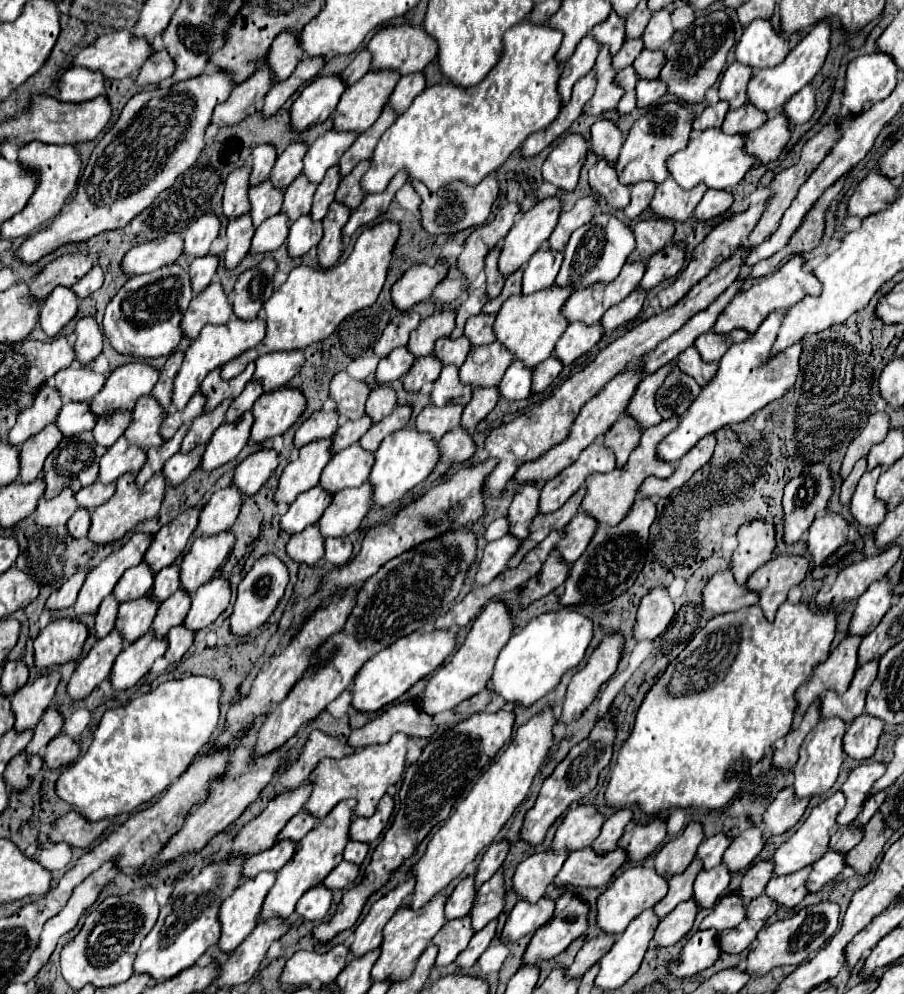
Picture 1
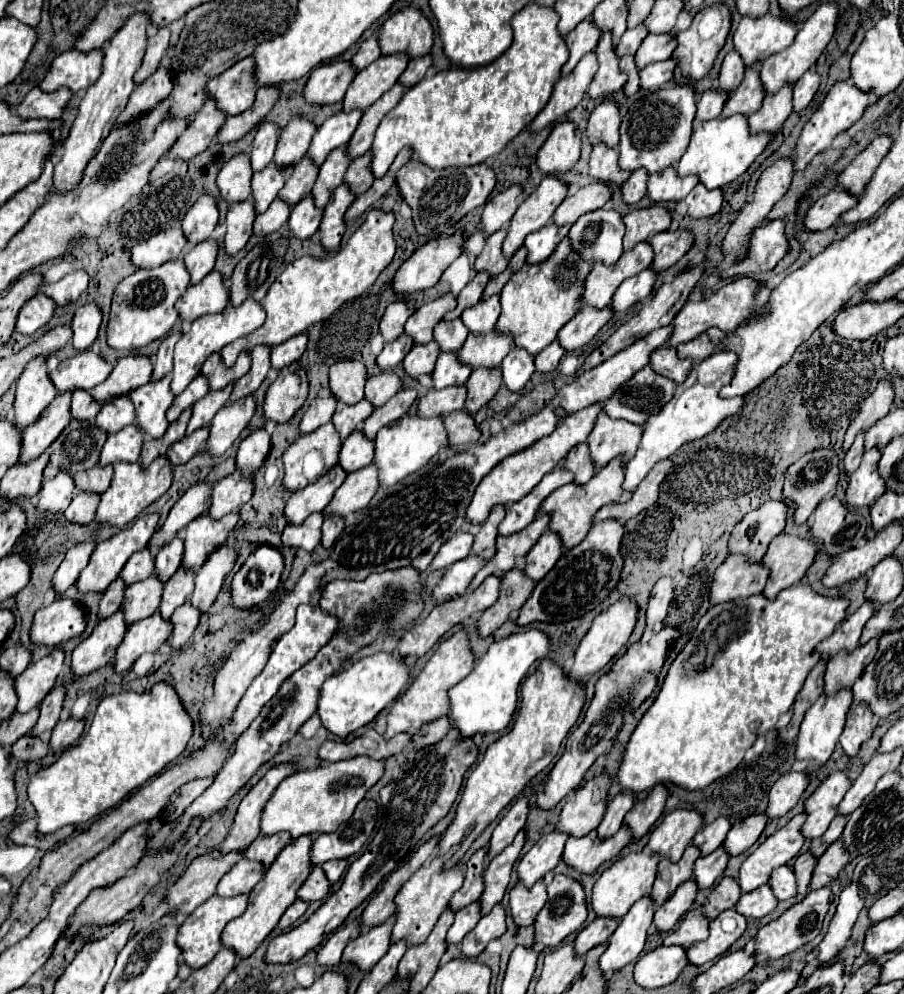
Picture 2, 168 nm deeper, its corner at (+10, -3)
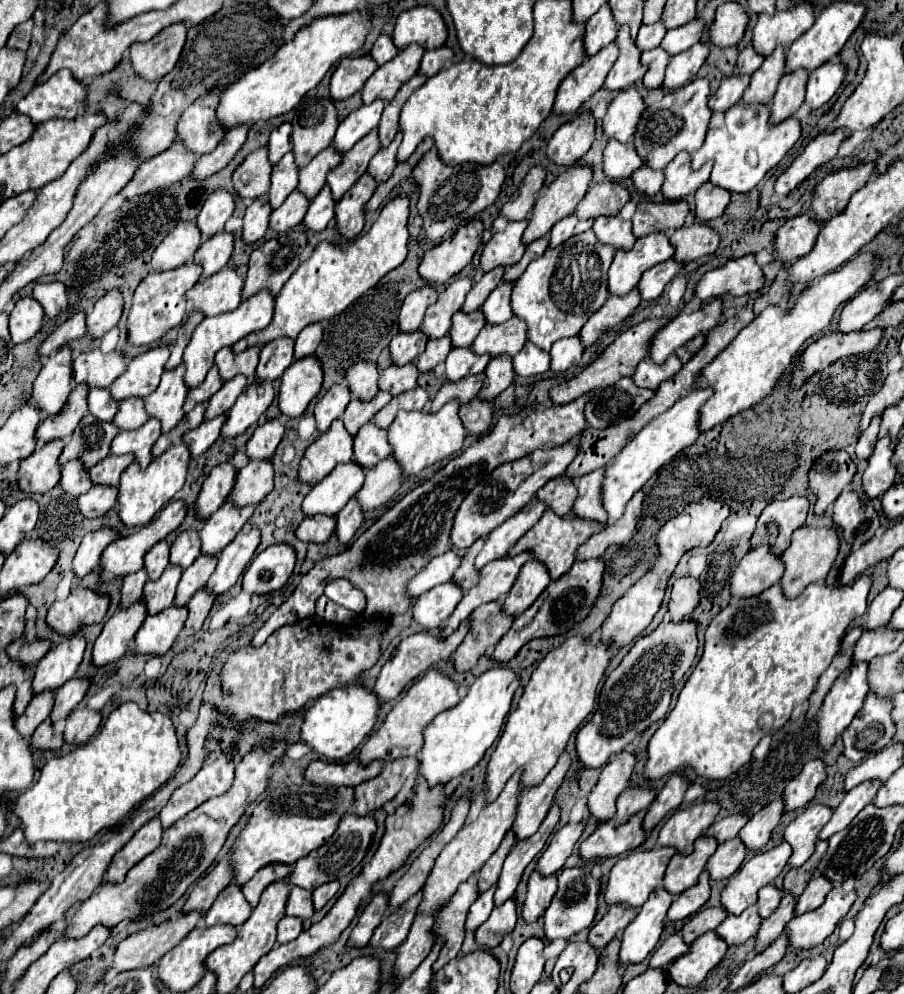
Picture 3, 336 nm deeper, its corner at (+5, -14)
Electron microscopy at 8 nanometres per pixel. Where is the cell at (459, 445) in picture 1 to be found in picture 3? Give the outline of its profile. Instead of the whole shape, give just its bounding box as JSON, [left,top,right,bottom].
[459,399,491,435]

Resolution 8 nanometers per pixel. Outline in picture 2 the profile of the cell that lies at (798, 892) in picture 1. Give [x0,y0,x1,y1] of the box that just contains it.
[734,884,778,920]

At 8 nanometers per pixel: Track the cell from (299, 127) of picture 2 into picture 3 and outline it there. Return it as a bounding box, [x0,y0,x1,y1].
[293,95,337,167]

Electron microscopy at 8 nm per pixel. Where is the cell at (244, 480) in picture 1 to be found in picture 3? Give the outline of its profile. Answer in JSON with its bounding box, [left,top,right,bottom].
[247,419,285,461]

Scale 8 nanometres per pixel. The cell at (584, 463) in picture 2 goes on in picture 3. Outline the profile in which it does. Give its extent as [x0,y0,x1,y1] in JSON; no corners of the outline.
[537,475,577,517]

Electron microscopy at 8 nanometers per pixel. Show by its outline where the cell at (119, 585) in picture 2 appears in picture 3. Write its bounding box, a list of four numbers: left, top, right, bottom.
[121,569,147,609]

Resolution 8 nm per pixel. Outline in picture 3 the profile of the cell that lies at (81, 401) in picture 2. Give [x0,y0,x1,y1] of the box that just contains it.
[87,387,119,421]

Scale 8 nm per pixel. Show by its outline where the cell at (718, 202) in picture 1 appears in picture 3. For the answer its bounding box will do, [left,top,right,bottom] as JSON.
[695,183,729,223]

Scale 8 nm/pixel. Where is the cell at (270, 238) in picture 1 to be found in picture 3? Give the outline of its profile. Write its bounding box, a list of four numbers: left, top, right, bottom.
[269,191,309,233]

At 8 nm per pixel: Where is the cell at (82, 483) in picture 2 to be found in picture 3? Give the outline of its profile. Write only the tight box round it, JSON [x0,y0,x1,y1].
[89,455,133,487]

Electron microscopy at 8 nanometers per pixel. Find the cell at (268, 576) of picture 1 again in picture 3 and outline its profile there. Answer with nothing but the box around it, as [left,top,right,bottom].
[243,543,295,595]

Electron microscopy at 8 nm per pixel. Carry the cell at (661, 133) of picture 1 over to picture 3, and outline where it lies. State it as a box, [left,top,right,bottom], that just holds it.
[633,79,711,171]

